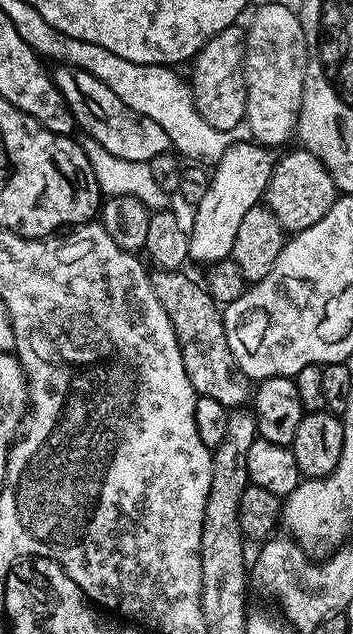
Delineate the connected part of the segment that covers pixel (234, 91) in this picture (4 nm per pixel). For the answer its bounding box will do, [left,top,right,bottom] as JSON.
[188,25,247,130]

